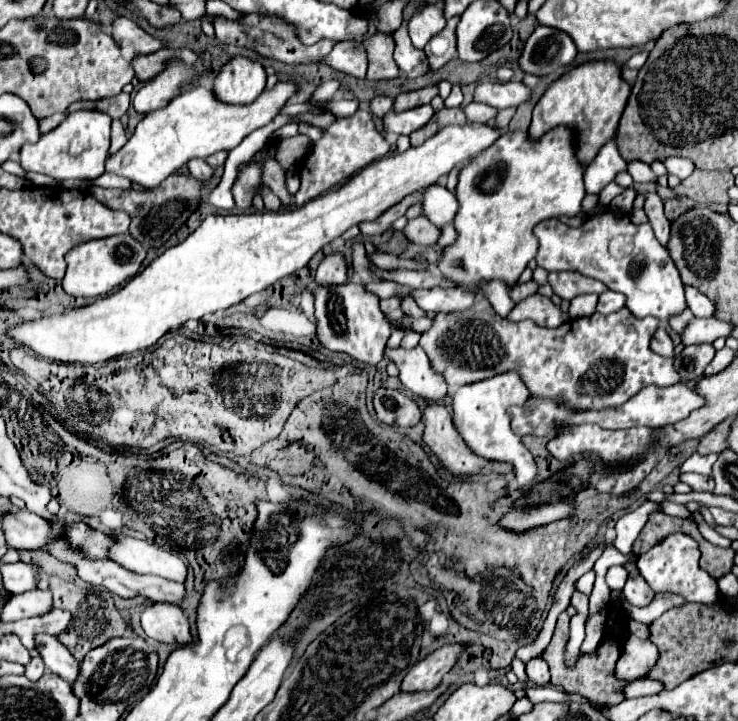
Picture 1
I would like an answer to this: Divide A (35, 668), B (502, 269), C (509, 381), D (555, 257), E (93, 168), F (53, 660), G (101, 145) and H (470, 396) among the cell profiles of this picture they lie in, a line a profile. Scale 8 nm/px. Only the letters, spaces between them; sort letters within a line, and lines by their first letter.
A
B
C H
D
E G
F

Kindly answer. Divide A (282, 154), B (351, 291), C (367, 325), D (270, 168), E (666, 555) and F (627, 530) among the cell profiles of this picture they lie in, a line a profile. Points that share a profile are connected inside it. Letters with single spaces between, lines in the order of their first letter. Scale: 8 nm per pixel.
A
B C
D
E
F

